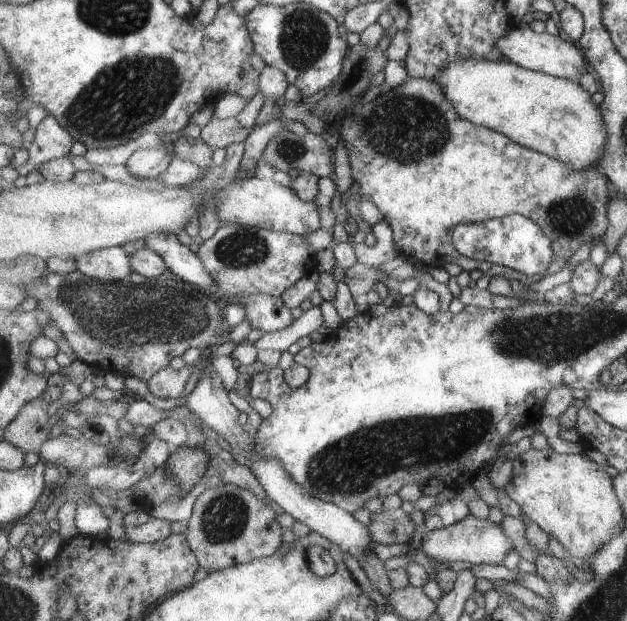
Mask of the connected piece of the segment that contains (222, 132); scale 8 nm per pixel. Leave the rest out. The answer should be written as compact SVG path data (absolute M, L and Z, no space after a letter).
M214 115L201 129L201 138L213 149L229 147L231 143L239 141L243 142L247 135L249 132L244 130L239 119L234 117L221 119Z

